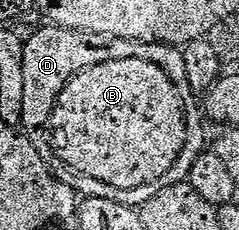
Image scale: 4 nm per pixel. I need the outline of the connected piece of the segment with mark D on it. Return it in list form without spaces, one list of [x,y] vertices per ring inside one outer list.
[[[45,24],[42,30],[24,39],[23,52],[24,99],[23,114],[20,129],[35,144],[35,152],[39,152],[39,160],[57,177],[67,188],[71,188],[82,199],[98,198],[111,200],[115,204],[140,208],[151,200],[151,196],[159,196],[161,188],[171,188],[182,185],[191,172],[193,158],[182,157],[180,162],[171,164],[158,184],[143,184],[143,188],[113,188],[111,184],[103,184],[103,180],[95,180],[91,176],[83,176],[83,172],[75,172],[53,150],[53,139],[49,131],[49,121],[53,115],[55,104],[63,92],[63,88],[79,72],[87,68],[95,68],[95,64],[107,64],[107,60],[147,60],[151,64],[159,64],[167,76],[178,85],[185,86],[187,82],[187,68],[183,64],[181,50],[175,46],[165,46],[163,43],[136,42],[133,39],[119,39],[111,35],[91,34],[87,31],[65,30],[63,27]]]

